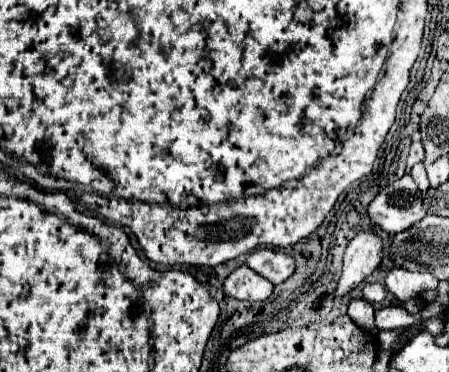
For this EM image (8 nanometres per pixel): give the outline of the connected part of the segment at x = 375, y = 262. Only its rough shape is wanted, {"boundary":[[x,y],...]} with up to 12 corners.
{"boundary":[[359,233],[343,255],[335,299],[351,293],[381,263],[381,239]]}

